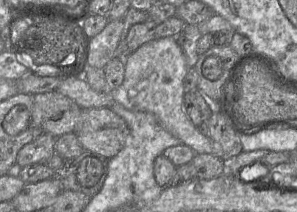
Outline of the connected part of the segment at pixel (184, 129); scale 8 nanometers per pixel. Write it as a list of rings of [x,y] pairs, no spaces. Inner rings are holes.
[[[165,37],[149,41],[141,45],[134,52],[124,58],[125,75],[122,84],[115,90],[111,91],[115,103],[121,104],[128,110],[148,112],[155,116],[159,124],[172,135],[177,137],[181,143],[189,146],[196,154],[208,153],[223,157],[220,146],[209,136],[202,133],[200,128],[195,126],[184,109],[184,78],[188,71],[188,65],[184,53],[178,44],[176,37]]]

